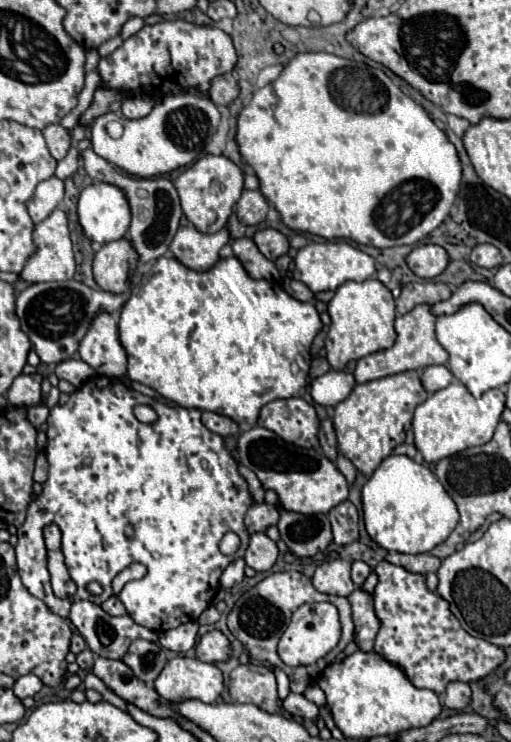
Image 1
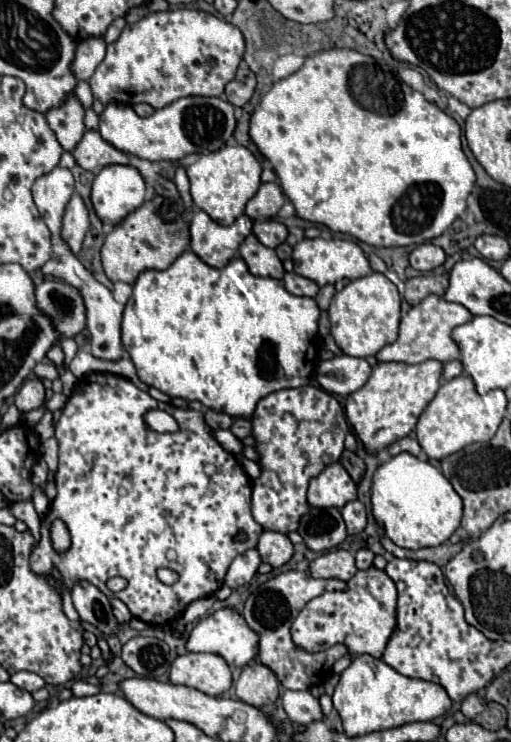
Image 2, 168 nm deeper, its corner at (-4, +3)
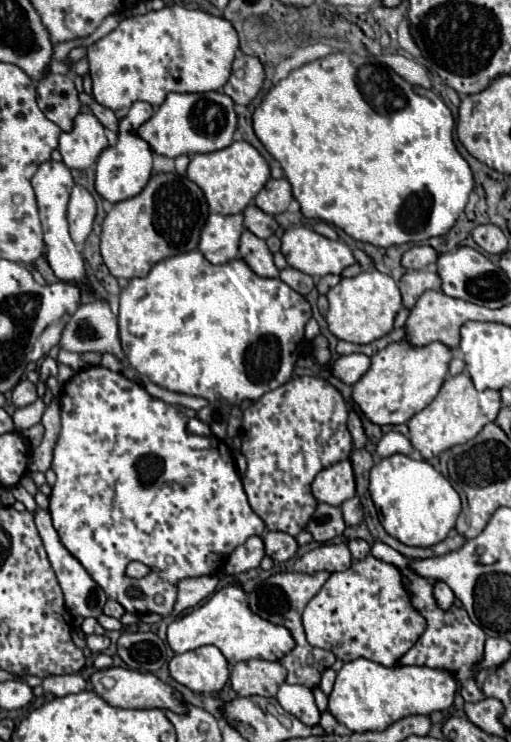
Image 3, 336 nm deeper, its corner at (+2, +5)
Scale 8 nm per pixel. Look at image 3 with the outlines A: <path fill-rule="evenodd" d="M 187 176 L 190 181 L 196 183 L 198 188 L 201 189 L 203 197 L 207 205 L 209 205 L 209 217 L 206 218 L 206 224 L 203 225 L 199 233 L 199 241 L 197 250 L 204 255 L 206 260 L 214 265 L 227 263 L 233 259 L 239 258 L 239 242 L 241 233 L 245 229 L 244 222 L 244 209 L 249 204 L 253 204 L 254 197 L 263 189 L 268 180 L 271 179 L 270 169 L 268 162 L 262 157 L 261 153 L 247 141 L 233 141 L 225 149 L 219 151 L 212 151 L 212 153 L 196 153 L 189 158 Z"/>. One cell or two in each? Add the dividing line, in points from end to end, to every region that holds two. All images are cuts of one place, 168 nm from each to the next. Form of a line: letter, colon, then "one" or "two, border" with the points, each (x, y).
A: two, border (209, 212), (212, 211), (224, 215), (242, 213)

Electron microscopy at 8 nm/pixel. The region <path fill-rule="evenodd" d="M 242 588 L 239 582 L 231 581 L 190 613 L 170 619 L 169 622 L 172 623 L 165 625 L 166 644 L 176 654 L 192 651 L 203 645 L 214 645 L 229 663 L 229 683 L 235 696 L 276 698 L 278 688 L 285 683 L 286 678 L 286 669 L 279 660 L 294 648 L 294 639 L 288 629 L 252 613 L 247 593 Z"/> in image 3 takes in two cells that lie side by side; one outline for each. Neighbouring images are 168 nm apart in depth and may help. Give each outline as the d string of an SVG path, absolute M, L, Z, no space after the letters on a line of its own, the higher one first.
M231 581L190 613L170 619L169 622L172 623L165 625L168 648L176 654L182 654L203 645L214 645L220 649L230 667L250 659L279 662L283 655L294 648L294 639L288 629L252 613L248 606L247 593L242 588L239 582Z
M250 659L240 661L230 667L231 675L229 683L237 697L250 697L259 695L262 697L276 698L278 688L285 683L286 669L280 662L265 661L264 659Z

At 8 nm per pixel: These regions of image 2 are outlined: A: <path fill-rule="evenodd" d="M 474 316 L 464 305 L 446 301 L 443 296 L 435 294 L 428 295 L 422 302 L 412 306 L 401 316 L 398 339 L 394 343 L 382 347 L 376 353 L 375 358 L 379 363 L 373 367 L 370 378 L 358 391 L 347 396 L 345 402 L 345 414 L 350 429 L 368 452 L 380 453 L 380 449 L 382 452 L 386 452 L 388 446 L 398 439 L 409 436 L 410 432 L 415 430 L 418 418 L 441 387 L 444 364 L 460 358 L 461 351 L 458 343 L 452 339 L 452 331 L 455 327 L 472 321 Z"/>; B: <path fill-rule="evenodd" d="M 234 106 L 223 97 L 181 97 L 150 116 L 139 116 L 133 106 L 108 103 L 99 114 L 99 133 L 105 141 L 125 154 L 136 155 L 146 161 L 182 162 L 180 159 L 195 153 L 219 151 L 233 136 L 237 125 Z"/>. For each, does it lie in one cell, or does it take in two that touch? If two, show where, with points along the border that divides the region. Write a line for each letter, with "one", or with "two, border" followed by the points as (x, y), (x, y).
A: two, border (379, 362), (395, 360), (416, 363), (434, 358), (443, 364)
B: one

